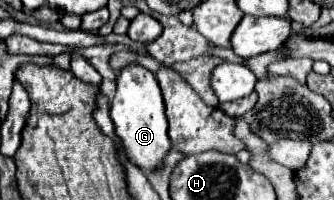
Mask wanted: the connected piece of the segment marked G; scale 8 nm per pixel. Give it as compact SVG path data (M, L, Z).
M138 63L126 65L116 79L116 93L110 101L110 117L116 127L116 135L122 141L122 149L128 159L144 171L152 171L160 167L162 157L170 149L168 139L168 123L164 115L164 101L154 73Z

